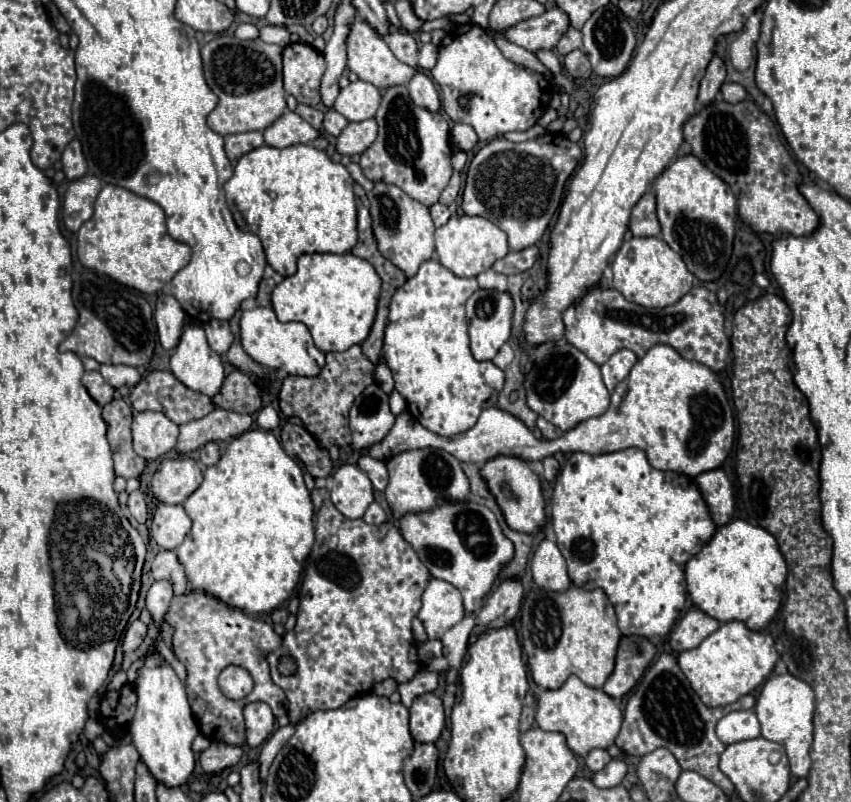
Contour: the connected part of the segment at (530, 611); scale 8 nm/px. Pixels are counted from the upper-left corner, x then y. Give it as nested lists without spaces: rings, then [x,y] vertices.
[[[569,586],[565,592],[551,592],[533,588],[523,600],[521,640],[531,676],[543,690],[561,688],[571,674],[579,676],[591,688],[601,688],[615,668],[619,638],[615,610],[603,590]]]

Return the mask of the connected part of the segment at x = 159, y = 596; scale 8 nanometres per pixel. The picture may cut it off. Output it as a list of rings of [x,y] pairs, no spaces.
[[[159,580],[159,582],[151,584],[151,588],[147,592],[147,598],[145,598],[145,608],[151,612],[151,618],[153,618],[155,626],[161,626],[165,622],[165,614],[169,610],[171,598],[173,598],[171,582]]]

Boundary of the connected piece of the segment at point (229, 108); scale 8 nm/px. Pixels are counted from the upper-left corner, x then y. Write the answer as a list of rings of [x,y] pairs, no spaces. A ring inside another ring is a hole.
[[[221,34],[201,48],[205,80],[219,96],[217,108],[207,118],[211,130],[221,136],[265,130],[285,112],[281,52],[283,48],[277,44],[267,44],[259,38],[239,40],[233,34]]]

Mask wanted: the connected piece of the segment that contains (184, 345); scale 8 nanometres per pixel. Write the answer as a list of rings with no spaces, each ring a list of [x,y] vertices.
[[[193,318],[183,326],[179,344],[175,346],[169,364],[171,364],[171,372],[175,374],[175,378],[179,382],[183,382],[187,388],[201,392],[201,394],[207,394],[207,396],[215,396],[223,384],[223,378],[225,378],[225,370],[223,370],[223,362],[221,362],[219,354],[215,354],[209,348],[203,326]]]

